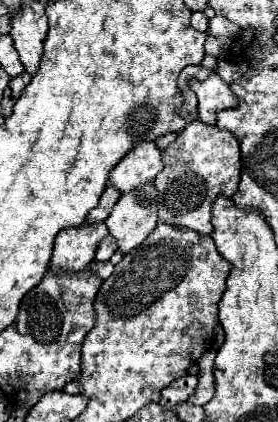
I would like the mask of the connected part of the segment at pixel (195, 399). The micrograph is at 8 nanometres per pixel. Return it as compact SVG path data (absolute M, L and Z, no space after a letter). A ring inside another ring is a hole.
M210 349L198 360L198 388L194 392L194 396L188 398L190 404L196 406L204 406L212 396L214 396L214 360L216 351Z

